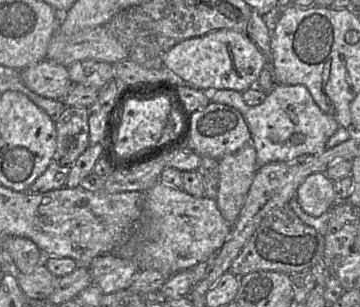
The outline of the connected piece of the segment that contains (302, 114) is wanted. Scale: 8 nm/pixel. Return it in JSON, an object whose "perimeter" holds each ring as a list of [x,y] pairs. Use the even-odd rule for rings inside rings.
{"perimeter":[[[275,84],[270,92],[267,93],[265,100],[257,106],[247,105],[242,97],[242,92],[232,89],[220,89],[212,91],[209,95],[210,100],[215,103],[225,104],[236,108],[245,119],[251,134],[251,144],[256,150],[257,169],[259,166],[271,162],[304,162],[309,157],[322,153],[328,139],[340,127],[338,122],[325,114],[313,100],[309,90],[304,85],[281,85]],[[294,134],[305,135],[305,140],[301,144],[293,144],[291,138]]]}

